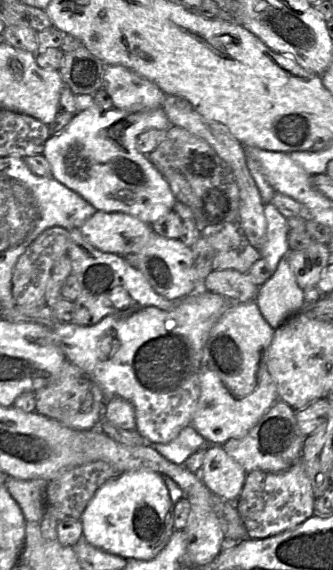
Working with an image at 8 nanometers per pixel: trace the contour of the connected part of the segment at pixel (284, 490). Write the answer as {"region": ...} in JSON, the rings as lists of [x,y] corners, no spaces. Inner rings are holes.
{"region":[[[300,459],[282,472],[249,472],[236,506],[247,529],[248,538],[264,539],[292,530],[312,517],[314,498],[311,482]]]}

